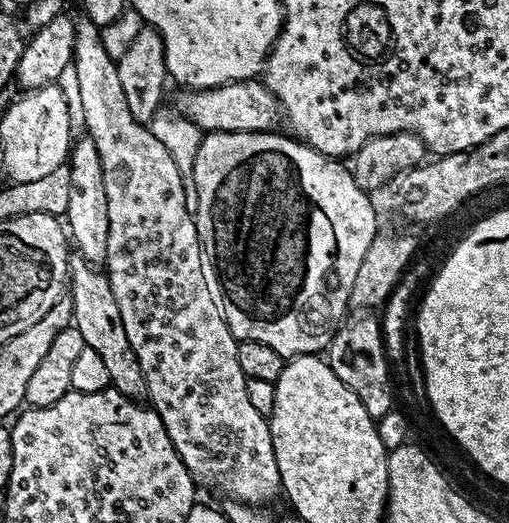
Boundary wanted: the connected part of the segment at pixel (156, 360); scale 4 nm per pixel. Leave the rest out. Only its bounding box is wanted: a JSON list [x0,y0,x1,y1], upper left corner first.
[73,18,283,507]

